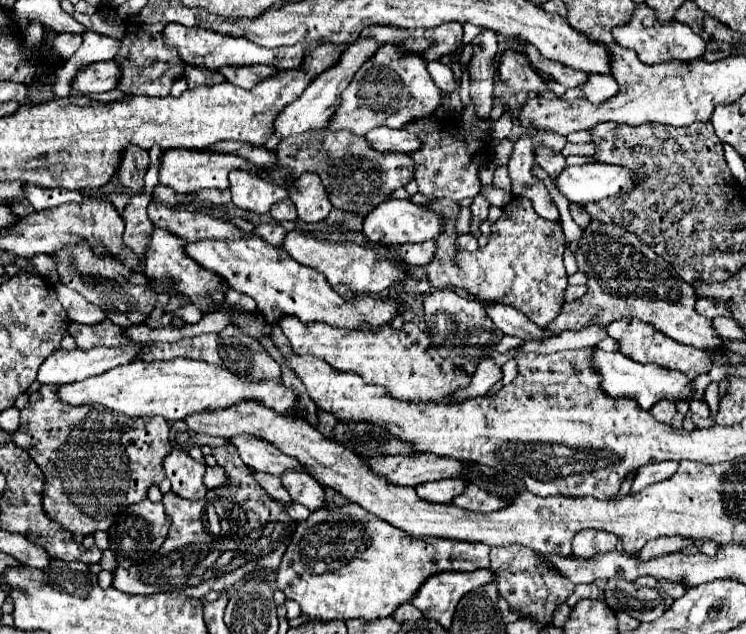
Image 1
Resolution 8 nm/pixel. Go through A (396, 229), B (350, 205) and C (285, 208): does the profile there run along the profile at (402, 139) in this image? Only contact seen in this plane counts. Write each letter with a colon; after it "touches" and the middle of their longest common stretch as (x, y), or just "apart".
A: apart
B: touches (384, 152)
C: apart

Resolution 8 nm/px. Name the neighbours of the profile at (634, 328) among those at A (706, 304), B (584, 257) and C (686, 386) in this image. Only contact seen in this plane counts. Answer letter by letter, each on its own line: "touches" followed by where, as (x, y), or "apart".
A: apart
B: touches (660, 331)
C: touches (655, 364)

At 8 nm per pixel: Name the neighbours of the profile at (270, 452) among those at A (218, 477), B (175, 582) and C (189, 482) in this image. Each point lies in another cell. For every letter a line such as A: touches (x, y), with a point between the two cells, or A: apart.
A: apart
B: touches (240, 457)
C: apart

